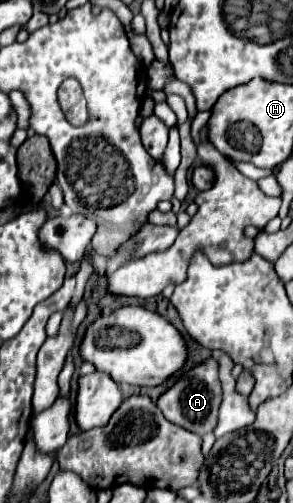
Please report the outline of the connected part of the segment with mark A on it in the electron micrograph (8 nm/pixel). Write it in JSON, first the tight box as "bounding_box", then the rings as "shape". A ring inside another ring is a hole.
{"bounding_box":[157,359,223,435],"shape":[[[207,359],[203,365],[187,371],[175,387],[171,387],[167,393],[163,393],[157,401],[157,407],[161,409],[161,413],[165,415],[167,421],[177,423],[179,427],[183,427],[191,433],[205,435],[217,427],[219,407],[221,407],[221,399],[223,399],[221,395],[223,395],[223,389],[221,389],[221,381],[219,381],[219,365],[215,359]]]}

